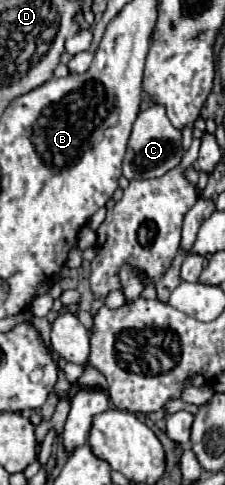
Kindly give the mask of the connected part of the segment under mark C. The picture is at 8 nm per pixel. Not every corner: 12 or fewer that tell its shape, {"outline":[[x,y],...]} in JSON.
{"outline":[[141,110],[123,158],[127,180],[159,178],[183,158],[165,112]]}

